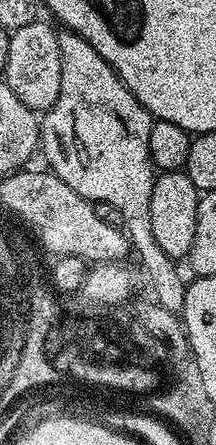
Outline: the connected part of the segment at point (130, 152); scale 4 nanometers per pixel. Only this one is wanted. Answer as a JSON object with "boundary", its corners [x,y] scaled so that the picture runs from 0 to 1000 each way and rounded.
{"boundary":[[[287,65],[269,70],[269,99],[287,130],[278,218],[259,236],[213,247],[185,267],[185,348],[213,355],[208,373],[269,393],[278,407],[296,407],[296,416],[352,425],[352,434],[370,434],[394,447],[421,452],[477,447],[500,452],[500,461],[537,461],[537,470],[556,470],[565,510],[602,539],[606,557],[630,573],[639,564],[634,580],[704,620],[713,672],[759,694],[810,703],[838,701],[866,629],[843,627],[838,613],[824,611],[829,593],[796,578],[778,578],[759,560],[741,560],[704,524],[704,425],[722,378],[713,364],[694,360],[685,308],[704,299],[718,270],[694,247],[602,207],[593,191],[574,191],[574,182],[532,164],[519,146],[500,146],[500,137],[481,137],[481,128],[463,128],[463,119],[444,119],[444,110],[407,101],[407,92],[389,92],[389,83],[370,83],[347,70]]]}

